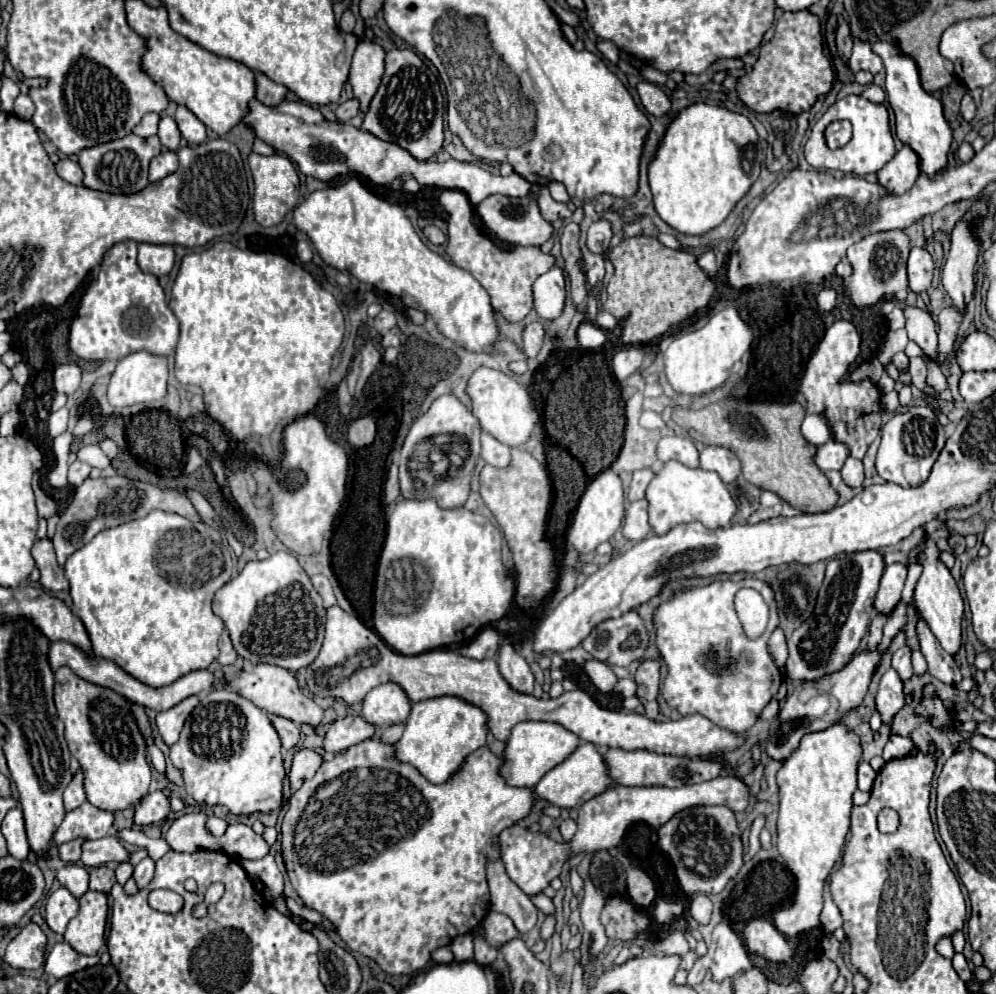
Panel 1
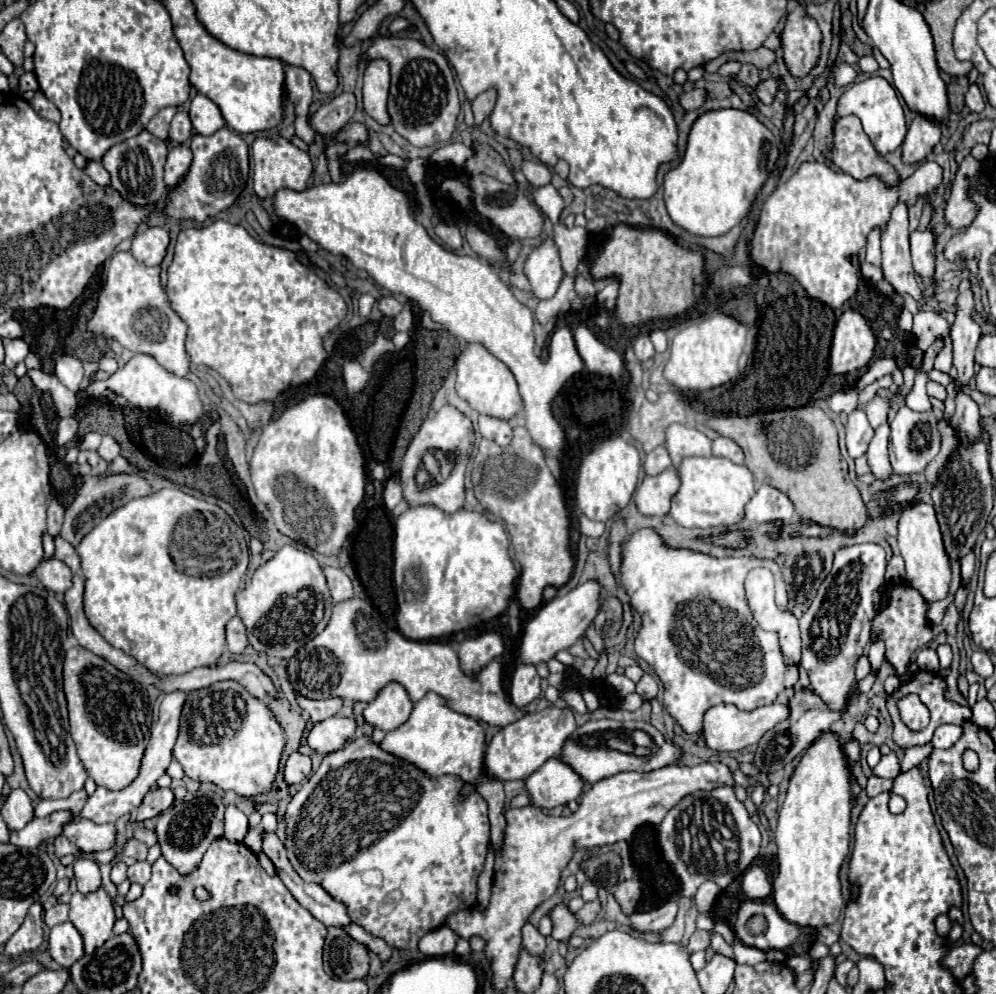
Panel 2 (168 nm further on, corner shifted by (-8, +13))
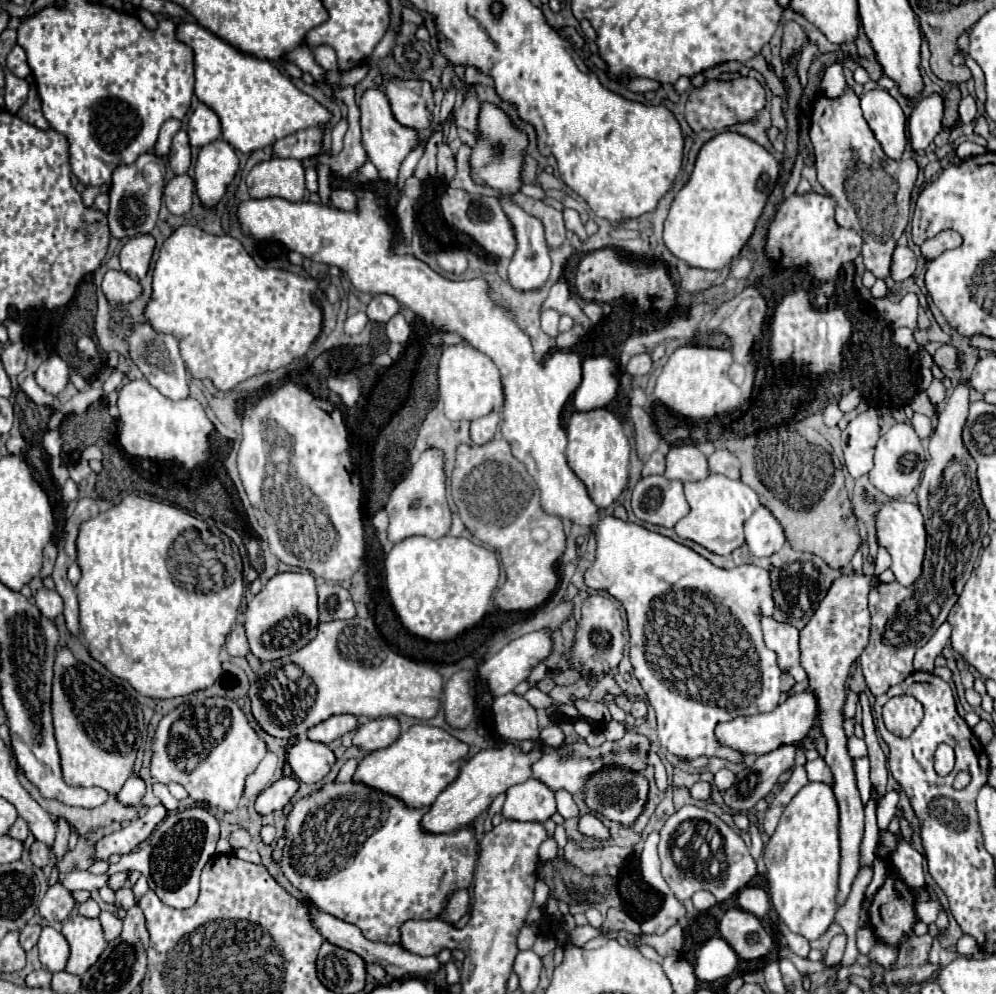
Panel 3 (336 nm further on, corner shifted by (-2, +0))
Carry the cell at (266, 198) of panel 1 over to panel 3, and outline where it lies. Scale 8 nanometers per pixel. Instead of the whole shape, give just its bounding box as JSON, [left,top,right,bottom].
[246,158,306,202]

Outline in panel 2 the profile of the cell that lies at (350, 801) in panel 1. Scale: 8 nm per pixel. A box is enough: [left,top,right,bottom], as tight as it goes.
[286,737,490,949]

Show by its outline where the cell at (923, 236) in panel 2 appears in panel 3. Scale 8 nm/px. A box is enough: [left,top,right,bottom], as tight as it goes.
[892,246,916,282]

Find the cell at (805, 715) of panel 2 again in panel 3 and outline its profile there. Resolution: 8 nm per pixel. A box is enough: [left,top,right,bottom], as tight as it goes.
[724,744,798,812]

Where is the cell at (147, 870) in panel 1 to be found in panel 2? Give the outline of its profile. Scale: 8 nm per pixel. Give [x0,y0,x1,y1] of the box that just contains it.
[128,861,150,885]

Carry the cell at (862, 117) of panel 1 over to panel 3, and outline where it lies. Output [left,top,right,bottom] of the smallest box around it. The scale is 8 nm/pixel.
[860,90,908,160]

